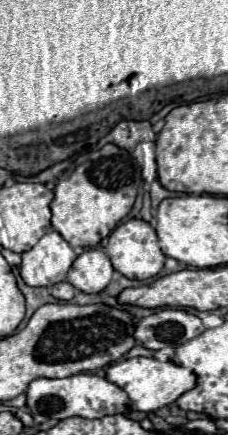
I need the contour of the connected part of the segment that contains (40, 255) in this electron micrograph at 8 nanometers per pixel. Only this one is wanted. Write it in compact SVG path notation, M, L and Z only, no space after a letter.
M49 231L39 239L39 243L31 251L23 253L21 277L29 287L53 287L67 279L67 271L75 259L77 259L75 249L57 231Z

